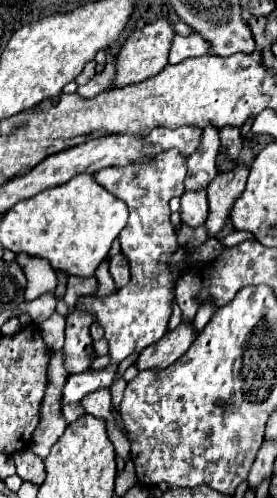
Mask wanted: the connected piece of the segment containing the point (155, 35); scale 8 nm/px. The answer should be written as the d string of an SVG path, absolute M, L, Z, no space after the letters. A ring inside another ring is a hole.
M160 18L152 24L146 24L142 30L134 30L122 44L116 56L116 76L112 80L112 88L122 88L128 84L138 84L146 78L156 76L168 64L168 48L174 36L174 28L166 18Z

